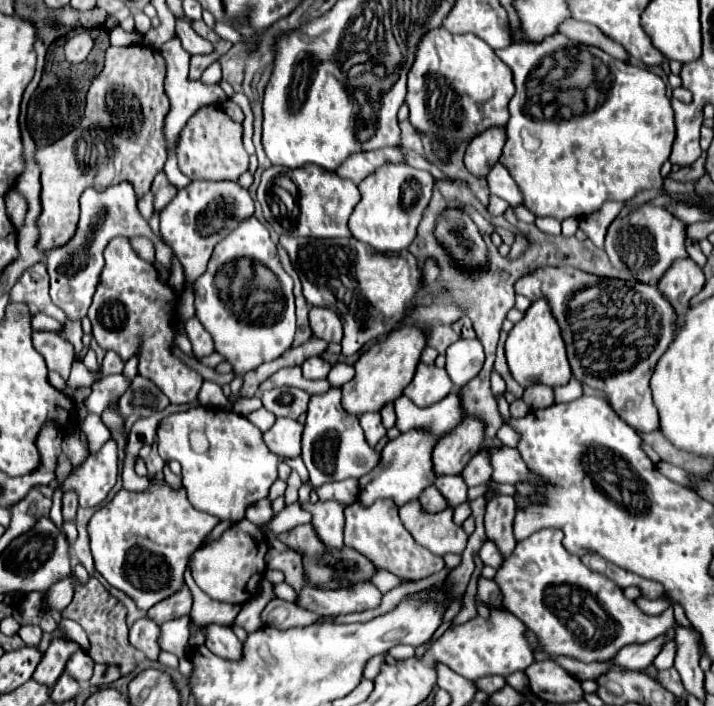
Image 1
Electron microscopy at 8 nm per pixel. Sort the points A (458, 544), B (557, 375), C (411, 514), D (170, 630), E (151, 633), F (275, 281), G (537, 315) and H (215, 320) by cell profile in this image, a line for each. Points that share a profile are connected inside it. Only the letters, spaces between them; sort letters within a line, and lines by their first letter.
A C
B G
D
E
F H

